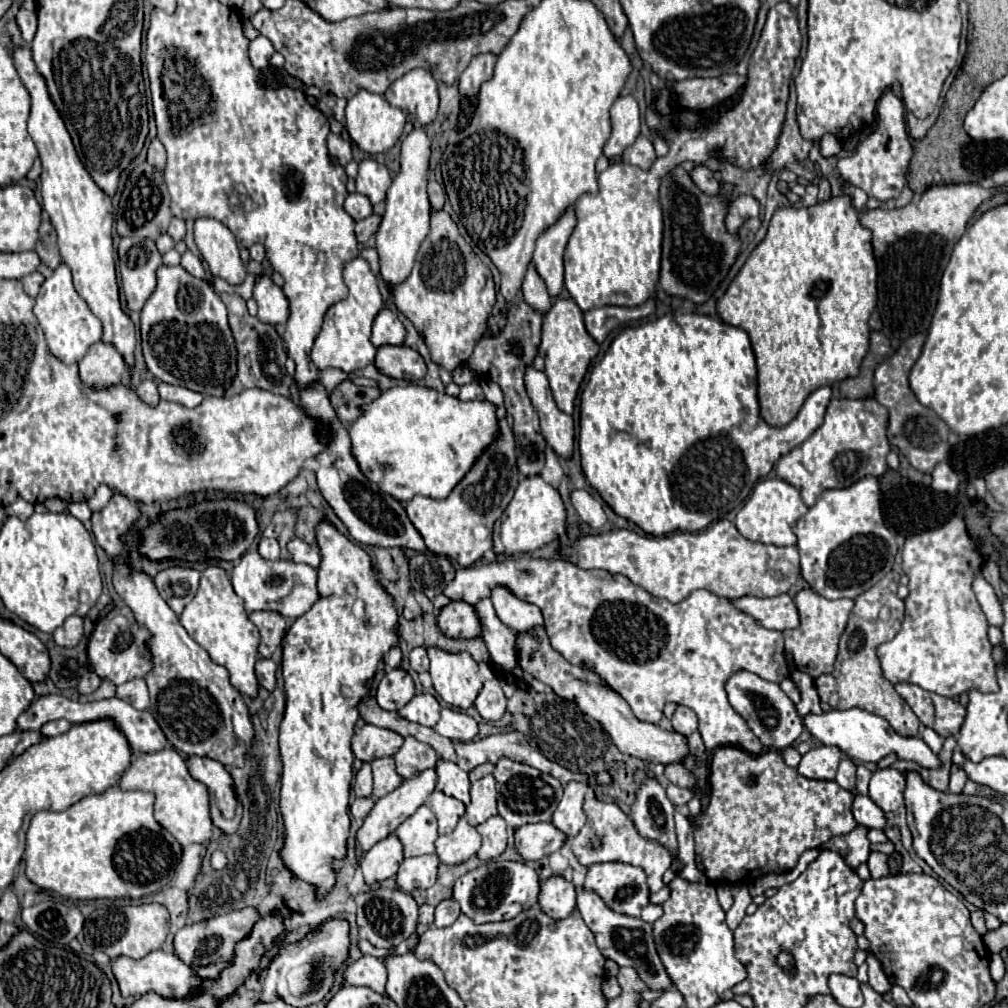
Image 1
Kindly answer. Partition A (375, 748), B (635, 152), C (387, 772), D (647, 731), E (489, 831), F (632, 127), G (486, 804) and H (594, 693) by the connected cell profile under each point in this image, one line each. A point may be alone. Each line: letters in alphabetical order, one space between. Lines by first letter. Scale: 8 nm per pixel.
A
B
C
D H
E
F
G

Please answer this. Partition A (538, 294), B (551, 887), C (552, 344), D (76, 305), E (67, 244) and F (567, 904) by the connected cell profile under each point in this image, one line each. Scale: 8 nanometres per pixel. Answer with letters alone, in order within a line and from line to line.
A
B F
C
D
E

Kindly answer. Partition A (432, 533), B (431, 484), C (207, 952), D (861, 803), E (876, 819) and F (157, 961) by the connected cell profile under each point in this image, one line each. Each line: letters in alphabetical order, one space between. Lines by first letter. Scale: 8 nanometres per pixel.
A
B
C
D E
F

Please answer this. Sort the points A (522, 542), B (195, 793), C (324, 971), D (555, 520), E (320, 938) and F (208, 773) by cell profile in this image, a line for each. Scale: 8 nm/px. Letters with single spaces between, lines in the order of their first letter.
A D
B
C E
F

